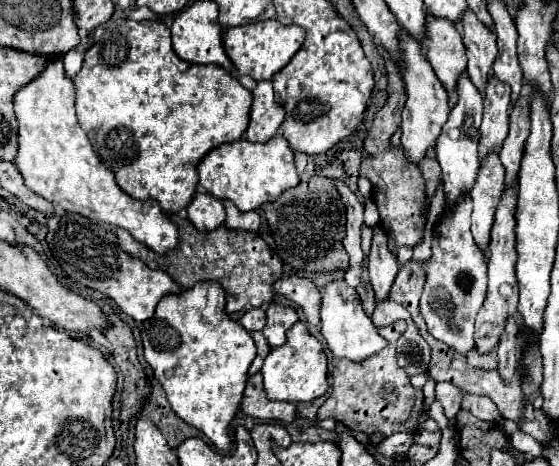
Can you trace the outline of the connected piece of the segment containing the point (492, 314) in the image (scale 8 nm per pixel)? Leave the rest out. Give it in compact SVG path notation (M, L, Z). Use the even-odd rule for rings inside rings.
M517 188L511 190L511 194L503 194L497 214L495 214L495 224L491 230L491 242L489 242L489 260L487 260L487 276L489 276L489 290L487 290L487 300L483 308L477 314L475 320L475 348L481 356L491 354L497 350L497 344L501 340L501 334L505 330L505 322L509 316L517 312L517 298L519 298L519 288L517 288L517 276L515 276L515 264L517 264L517 252L515 252L515 198L517 198Z

